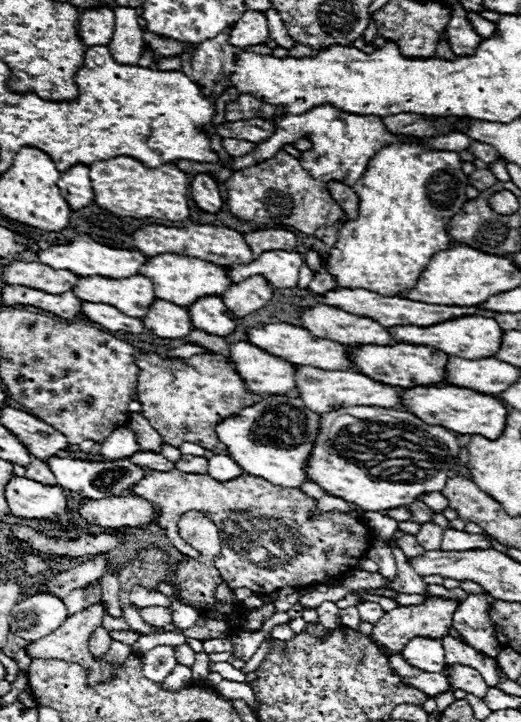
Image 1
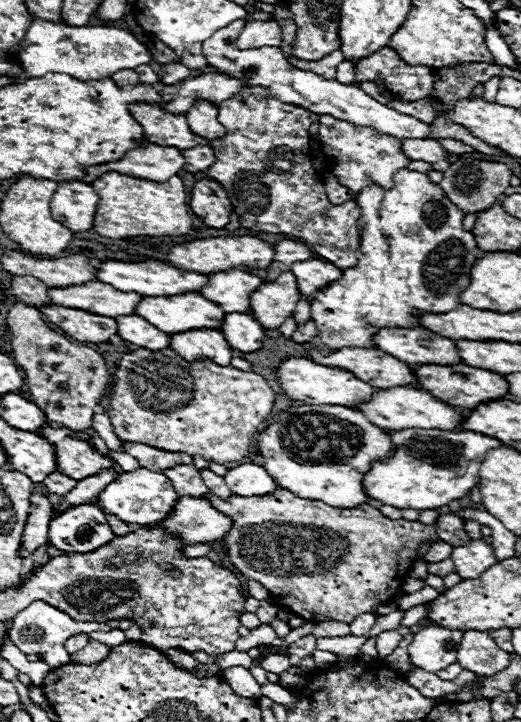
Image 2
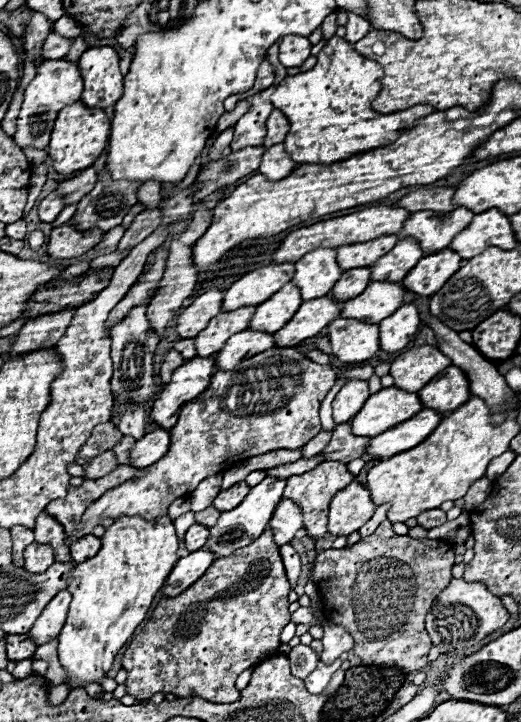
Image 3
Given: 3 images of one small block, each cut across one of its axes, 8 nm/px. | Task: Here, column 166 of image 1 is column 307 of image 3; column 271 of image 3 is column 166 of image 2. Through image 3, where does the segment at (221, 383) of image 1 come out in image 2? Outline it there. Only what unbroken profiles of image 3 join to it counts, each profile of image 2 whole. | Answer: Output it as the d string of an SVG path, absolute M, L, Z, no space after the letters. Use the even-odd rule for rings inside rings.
M138 348L132 354L124 354L114 370L114 378L116 382L112 386L108 418L112 422L114 434L122 442L146 444L166 452L186 452L190 456L202 456L208 462L222 466L238 464L242 458L254 454L258 434L266 428L266 420L276 402L276 392L260 374L242 372L232 366L216 366L208 360L188 362L170 348Z

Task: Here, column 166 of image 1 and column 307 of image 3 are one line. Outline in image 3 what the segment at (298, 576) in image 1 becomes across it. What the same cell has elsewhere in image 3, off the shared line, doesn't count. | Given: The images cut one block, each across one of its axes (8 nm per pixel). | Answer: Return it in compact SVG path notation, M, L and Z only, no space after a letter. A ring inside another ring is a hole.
M322 462L320 466L316 466L316 470L310 470L308 474L300 474L298 478L288 478L288 486L284 488L284 498L296 502L302 508L304 530L308 538L312 538L314 542L324 538L324 534L328 532L328 504L332 496L344 486L348 486L348 482L352 480L354 476L346 470L346 464L342 462Z

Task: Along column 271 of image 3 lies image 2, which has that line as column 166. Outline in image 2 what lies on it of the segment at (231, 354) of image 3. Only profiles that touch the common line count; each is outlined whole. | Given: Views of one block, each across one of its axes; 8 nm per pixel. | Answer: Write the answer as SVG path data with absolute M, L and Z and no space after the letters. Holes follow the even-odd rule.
M136 314L116 318L116 324L120 330L120 336L138 348L148 348L148 350L170 348L170 336Z

